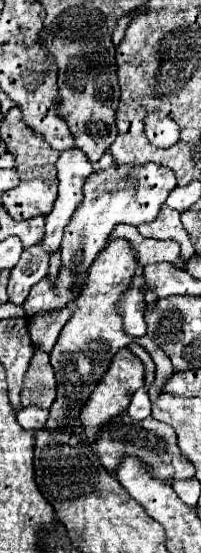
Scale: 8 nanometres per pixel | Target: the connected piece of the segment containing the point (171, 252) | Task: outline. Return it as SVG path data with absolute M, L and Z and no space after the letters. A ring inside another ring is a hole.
M117 225L115 231L111 231L109 235L109 241L113 239L127 239L131 243L131 249L137 255L139 267L145 267L149 263L159 263L159 261L169 261L175 267L185 267L185 261L179 259L179 243L173 239L167 239L167 241L145 239L137 233L137 227L131 227L131 225Z

